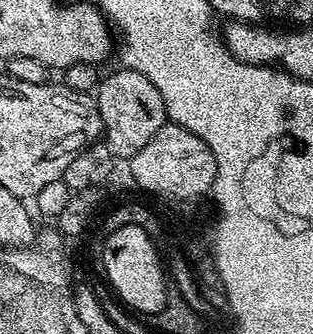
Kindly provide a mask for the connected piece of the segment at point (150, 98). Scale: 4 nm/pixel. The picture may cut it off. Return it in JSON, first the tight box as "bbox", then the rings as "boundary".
{"bbox":[97,68,168,160],"boundary":[[[115,68],[111,75],[104,77],[97,87],[97,105],[103,121],[102,137],[117,160],[129,160],[157,136],[157,132],[168,121],[161,92],[141,72]]]}

